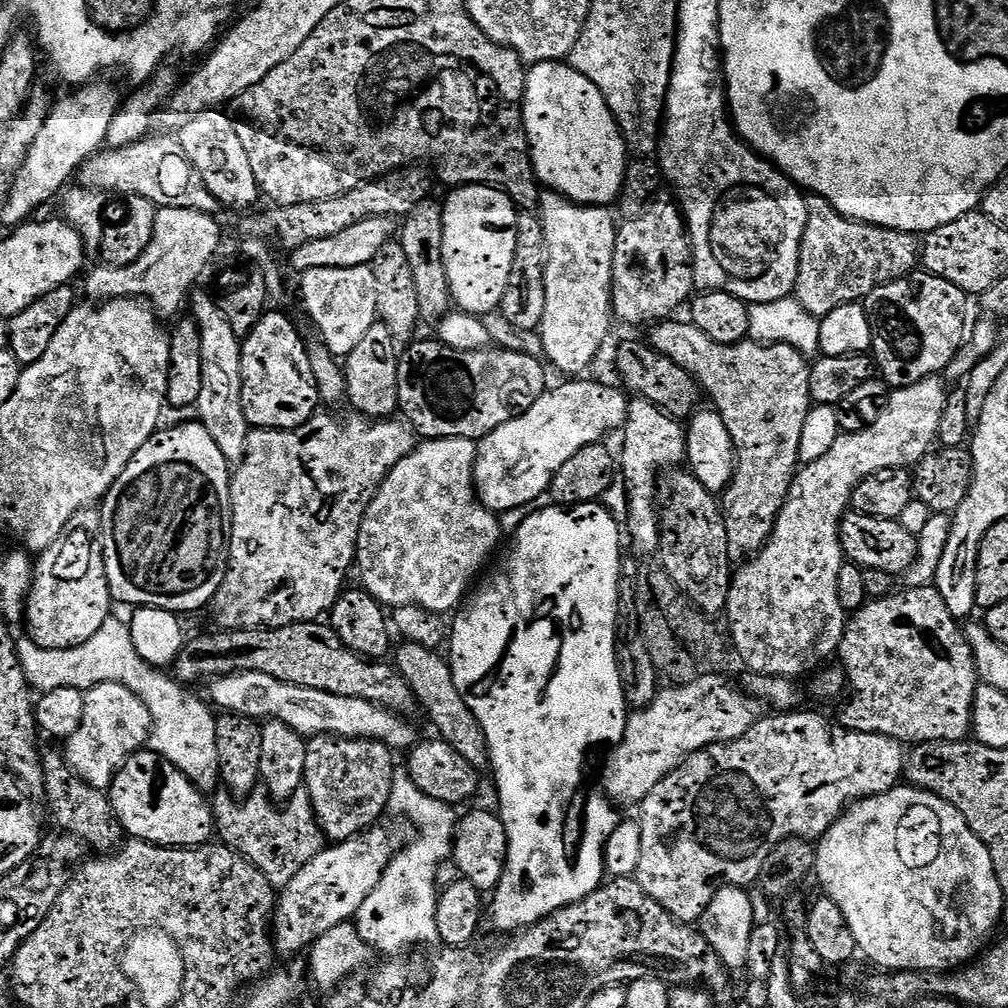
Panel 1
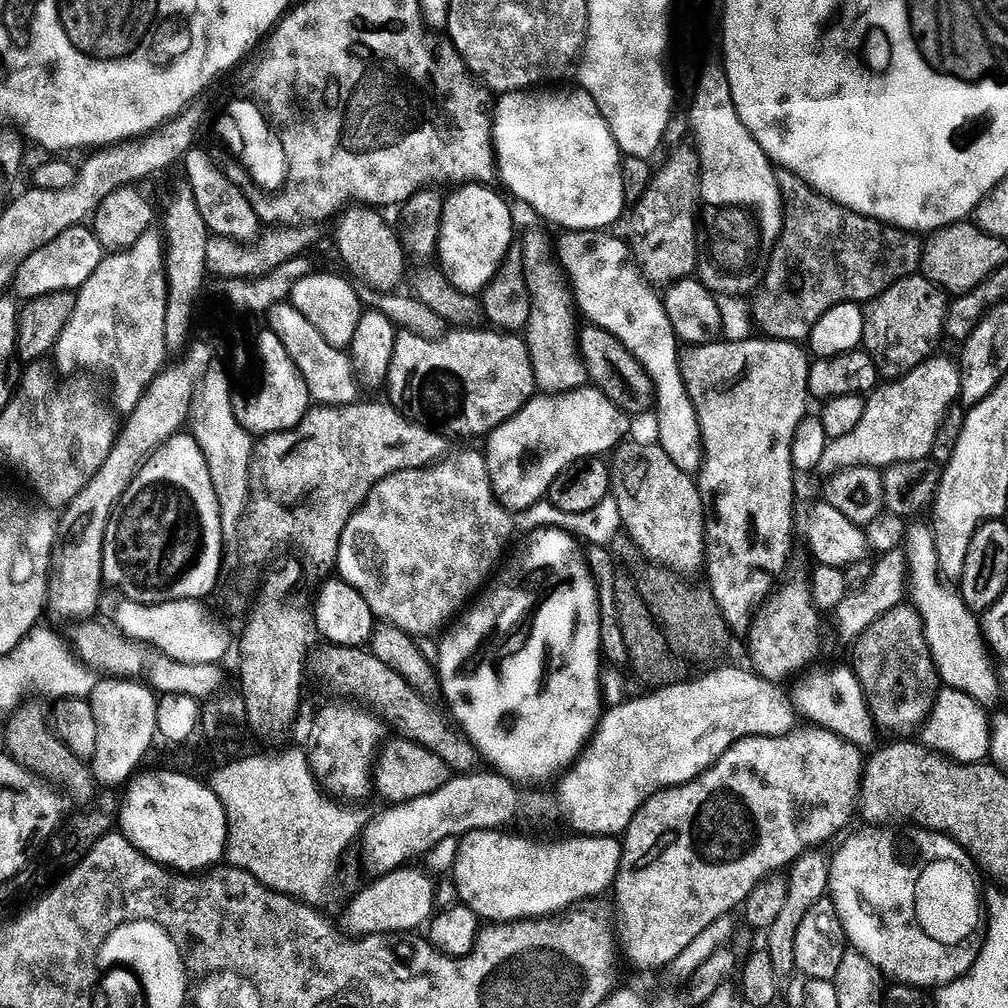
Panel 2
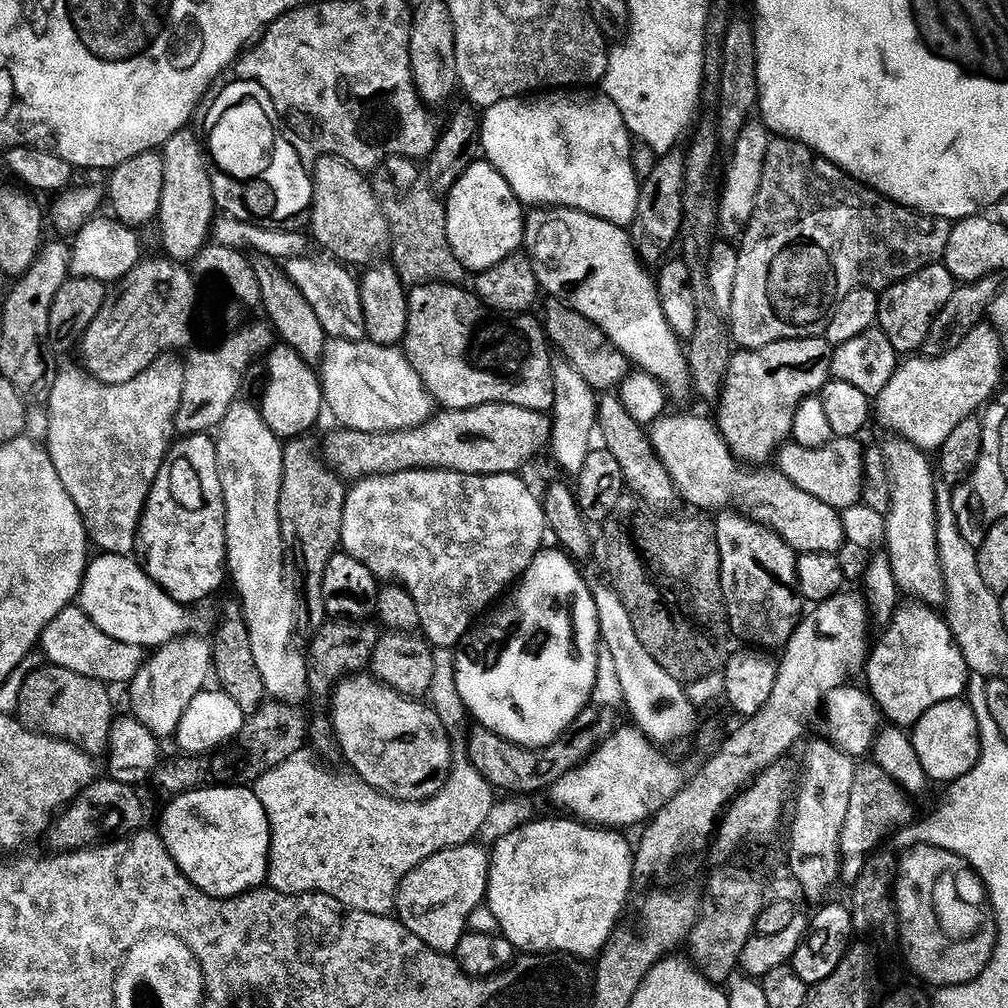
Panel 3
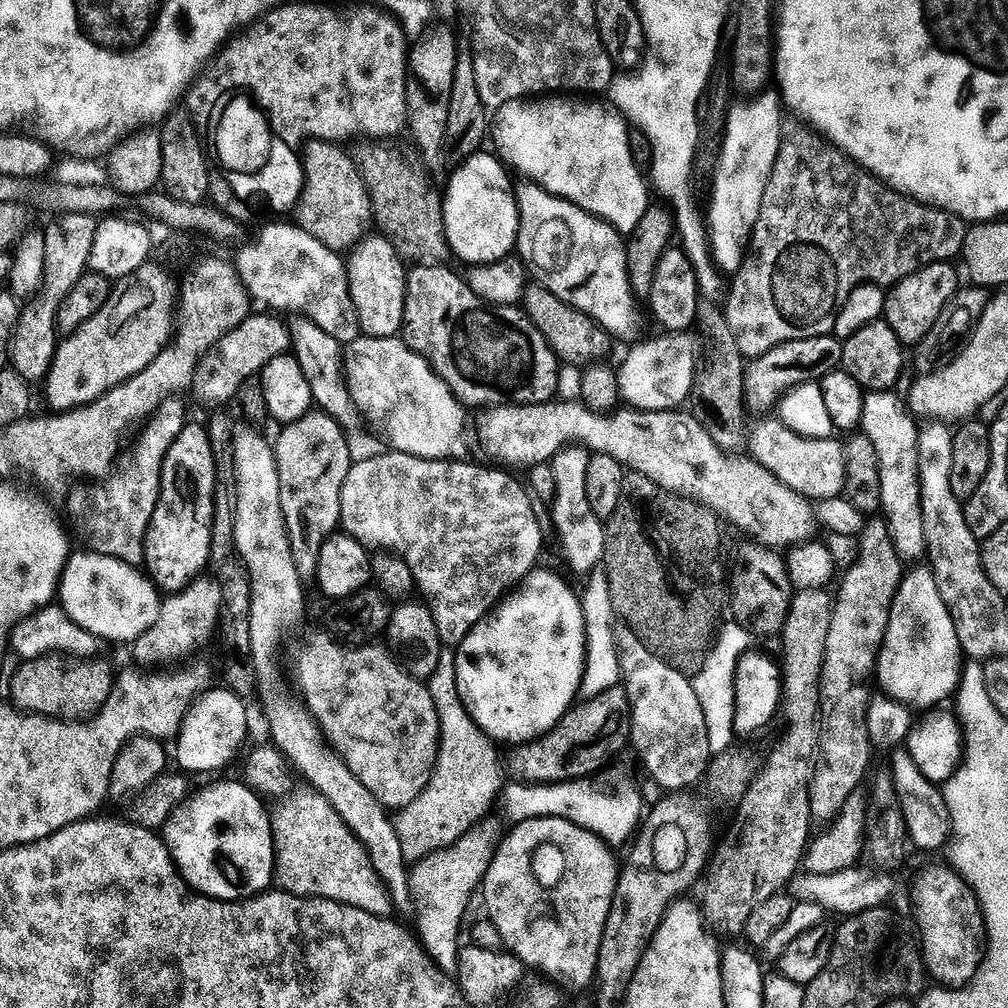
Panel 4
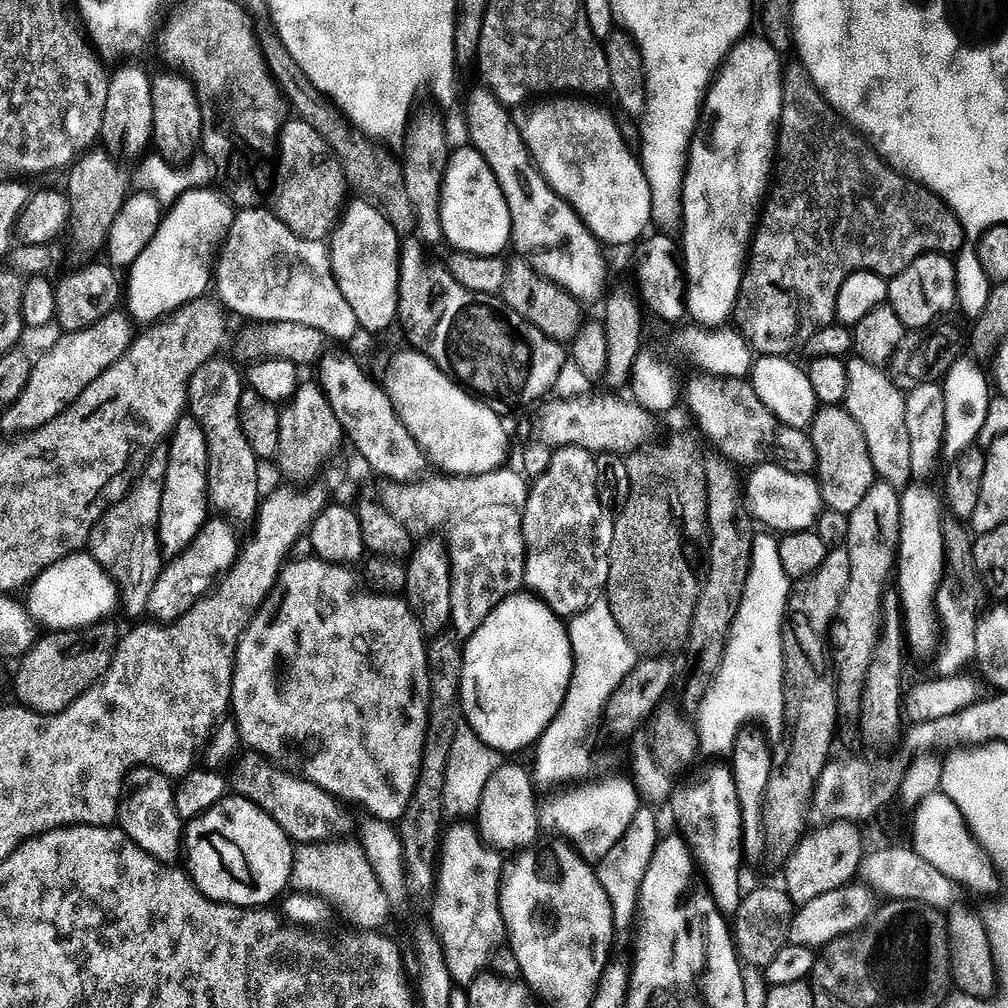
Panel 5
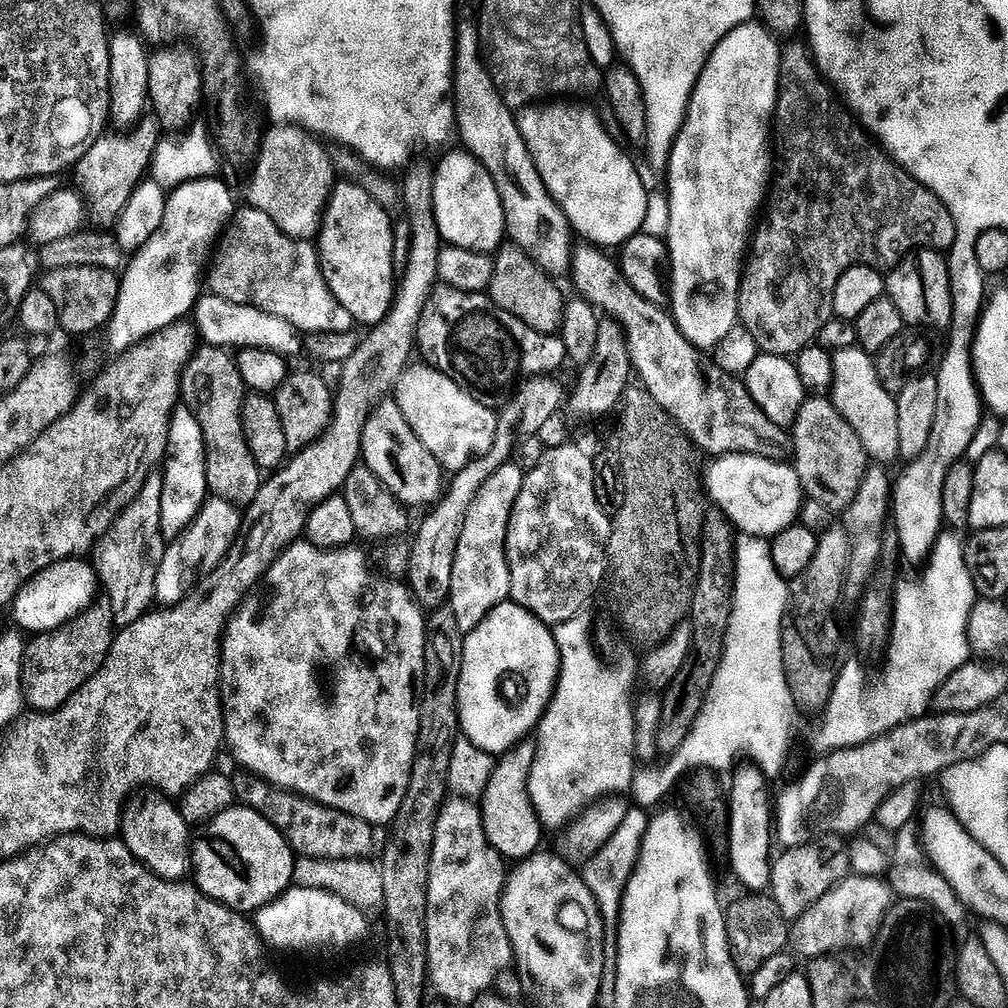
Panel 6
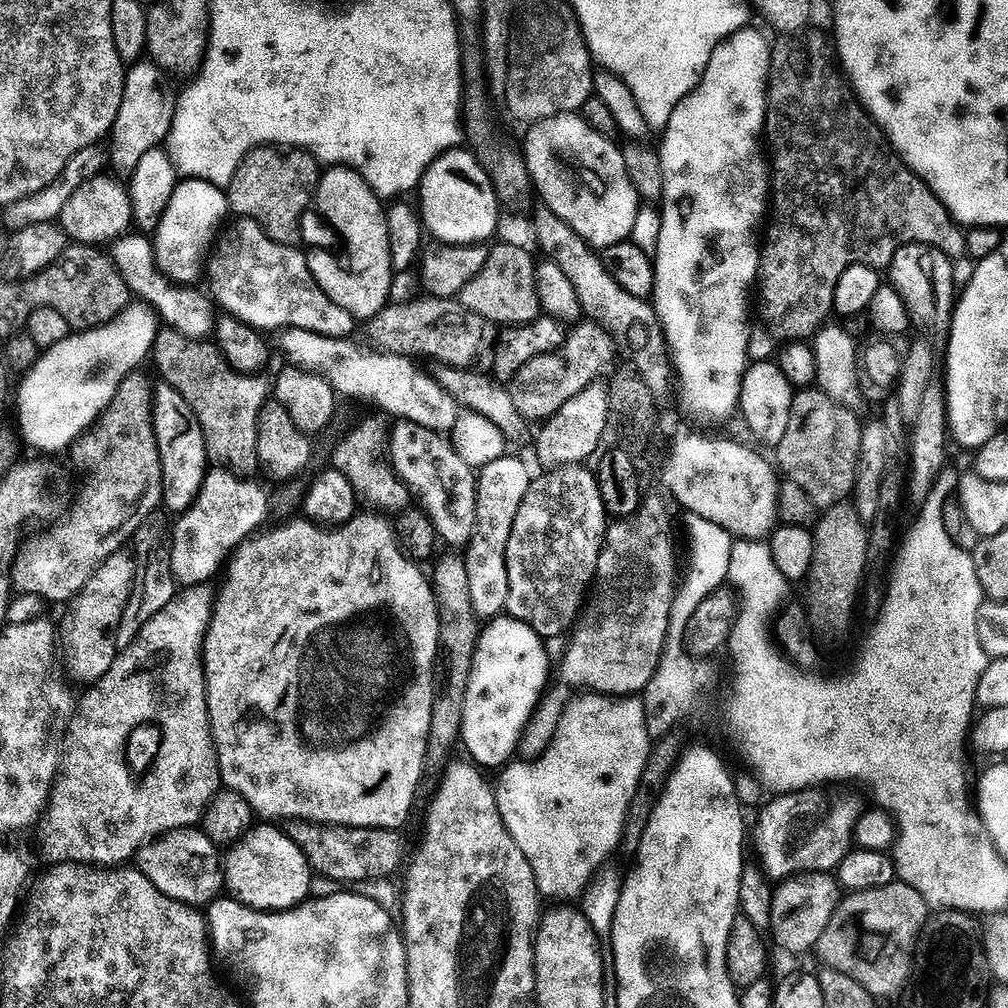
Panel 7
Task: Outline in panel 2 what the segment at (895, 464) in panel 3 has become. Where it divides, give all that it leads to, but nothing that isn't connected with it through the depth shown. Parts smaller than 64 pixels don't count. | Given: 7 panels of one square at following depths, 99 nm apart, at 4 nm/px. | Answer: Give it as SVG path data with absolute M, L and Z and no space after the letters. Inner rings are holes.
M914 527L907 533L906 551L910 573L910 600L924 623L924 637L932 651L932 661L940 679L947 687L964 691L983 706L996 704L1002 699L1000 678L988 658L989 645L982 633L977 613L966 606L963 596L955 587L947 588L940 577L941 553L934 543L931 531Z

